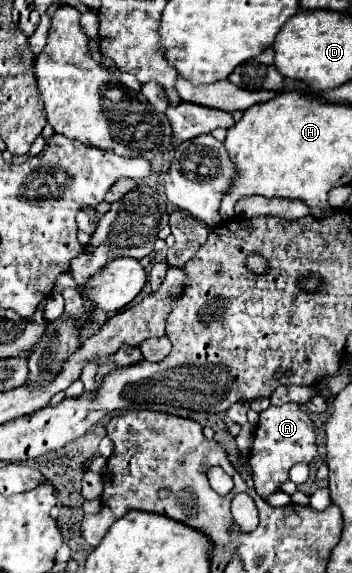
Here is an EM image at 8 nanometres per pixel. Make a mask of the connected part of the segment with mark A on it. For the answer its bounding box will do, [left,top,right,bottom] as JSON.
[249,404,317,498]

